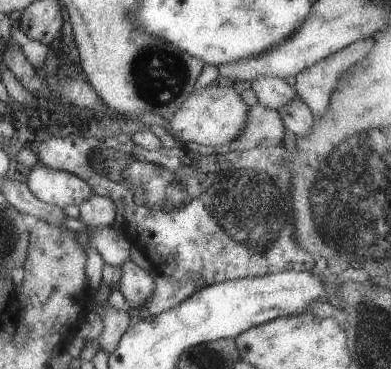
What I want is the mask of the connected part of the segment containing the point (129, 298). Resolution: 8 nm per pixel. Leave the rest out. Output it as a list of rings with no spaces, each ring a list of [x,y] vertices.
[[[131,260],[120,265],[118,290],[122,292],[125,303],[129,307],[142,307],[154,289],[153,276],[136,266]]]

